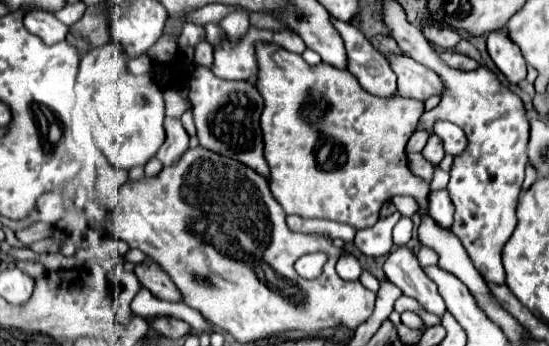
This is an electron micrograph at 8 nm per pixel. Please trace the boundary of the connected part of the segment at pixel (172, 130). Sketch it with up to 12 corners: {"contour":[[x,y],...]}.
{"contour":[[165,120],[165,144],[157,152],[171,166],[189,148],[179,120]]}

